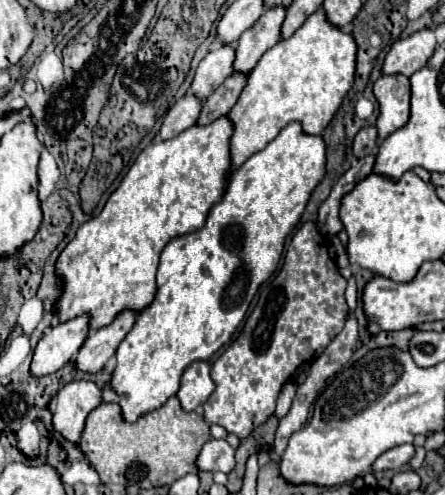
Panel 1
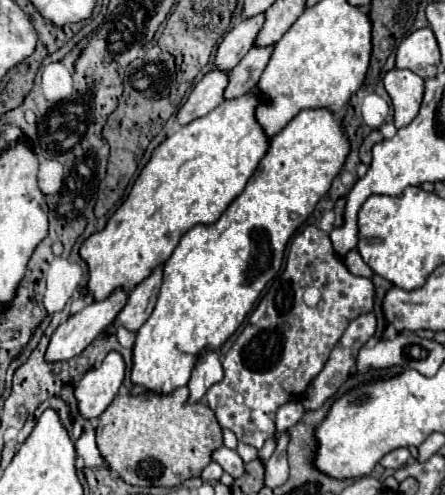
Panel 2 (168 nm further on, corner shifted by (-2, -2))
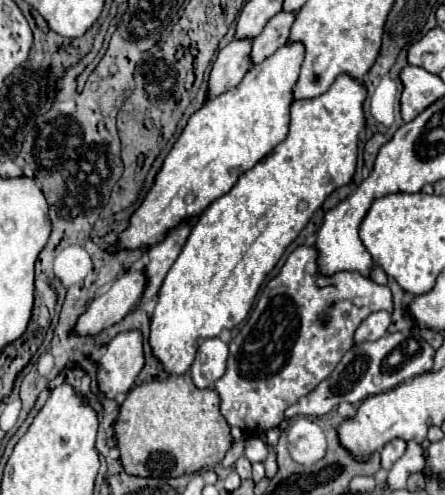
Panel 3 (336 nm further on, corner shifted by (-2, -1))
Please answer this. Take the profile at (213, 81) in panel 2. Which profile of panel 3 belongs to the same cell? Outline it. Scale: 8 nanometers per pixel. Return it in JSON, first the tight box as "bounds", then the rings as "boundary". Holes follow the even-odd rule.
{"bounds":[208,40,250,98],"boundary":[[[232,40],[218,52],[208,78],[208,98],[238,86],[238,82],[250,70],[250,46],[250,40]]]}

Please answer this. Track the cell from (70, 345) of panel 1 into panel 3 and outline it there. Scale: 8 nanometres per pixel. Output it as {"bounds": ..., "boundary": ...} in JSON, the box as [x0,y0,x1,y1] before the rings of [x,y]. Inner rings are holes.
{"bounds":[74,272,146,336],"boundary":[[[126,272],[122,278],[114,280],[110,290],[102,296],[96,296],[86,314],[78,318],[74,334],[78,336],[96,336],[102,330],[120,322],[140,300],[146,278],[142,272]]]}

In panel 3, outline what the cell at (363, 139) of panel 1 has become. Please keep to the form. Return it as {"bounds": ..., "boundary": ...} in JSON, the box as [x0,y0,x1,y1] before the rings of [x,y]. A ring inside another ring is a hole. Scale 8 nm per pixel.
{"bounds":[364,134,386,168],"boundary":[[[374,134],[374,136],[366,142],[366,146],[364,146],[364,166],[366,166],[366,168],[372,168],[372,166],[374,166],[376,152],[378,152],[378,148],[380,148],[384,142],[386,142],[386,138],[384,138],[382,134]]]}

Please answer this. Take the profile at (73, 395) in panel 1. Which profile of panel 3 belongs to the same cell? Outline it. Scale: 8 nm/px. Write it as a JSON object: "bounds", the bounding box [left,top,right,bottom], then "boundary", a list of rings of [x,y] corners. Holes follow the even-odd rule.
{"bounds":[98,332,144,400],"boundary":[[[122,332],[108,346],[104,356],[98,360],[98,390],[108,400],[114,400],[118,394],[130,390],[144,364],[142,334],[140,332]]]}

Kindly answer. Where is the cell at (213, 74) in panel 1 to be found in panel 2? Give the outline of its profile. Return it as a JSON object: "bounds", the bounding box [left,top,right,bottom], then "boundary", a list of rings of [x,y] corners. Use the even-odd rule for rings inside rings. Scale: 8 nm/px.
{"bounds":[216,13,264,71],"boundary":[[[264,13],[254,17],[244,17],[238,21],[220,43],[216,51],[216,65],[224,71],[230,71],[238,65],[238,61],[250,51],[250,47],[256,43],[256,35],[264,25]]]}

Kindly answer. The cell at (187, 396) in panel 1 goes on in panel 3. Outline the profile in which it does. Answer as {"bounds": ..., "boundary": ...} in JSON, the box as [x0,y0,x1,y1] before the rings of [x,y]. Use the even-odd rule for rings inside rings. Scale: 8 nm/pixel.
{"bounds":[190,338,228,388],"boundary":[[[208,338],[200,346],[197,356],[190,368],[196,388],[210,388],[226,370],[228,344],[220,338]]]}

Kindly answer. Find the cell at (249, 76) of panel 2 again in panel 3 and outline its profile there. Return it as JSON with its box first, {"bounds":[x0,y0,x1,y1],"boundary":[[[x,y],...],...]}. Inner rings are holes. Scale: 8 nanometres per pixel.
{"bounds":[250,12,294,64],"boundary":[[[278,12],[262,30],[260,36],[254,38],[252,42],[252,52],[250,52],[250,62],[258,64],[266,60],[274,50],[284,46],[290,36],[290,28],[294,22],[294,14],[288,12]]]}

